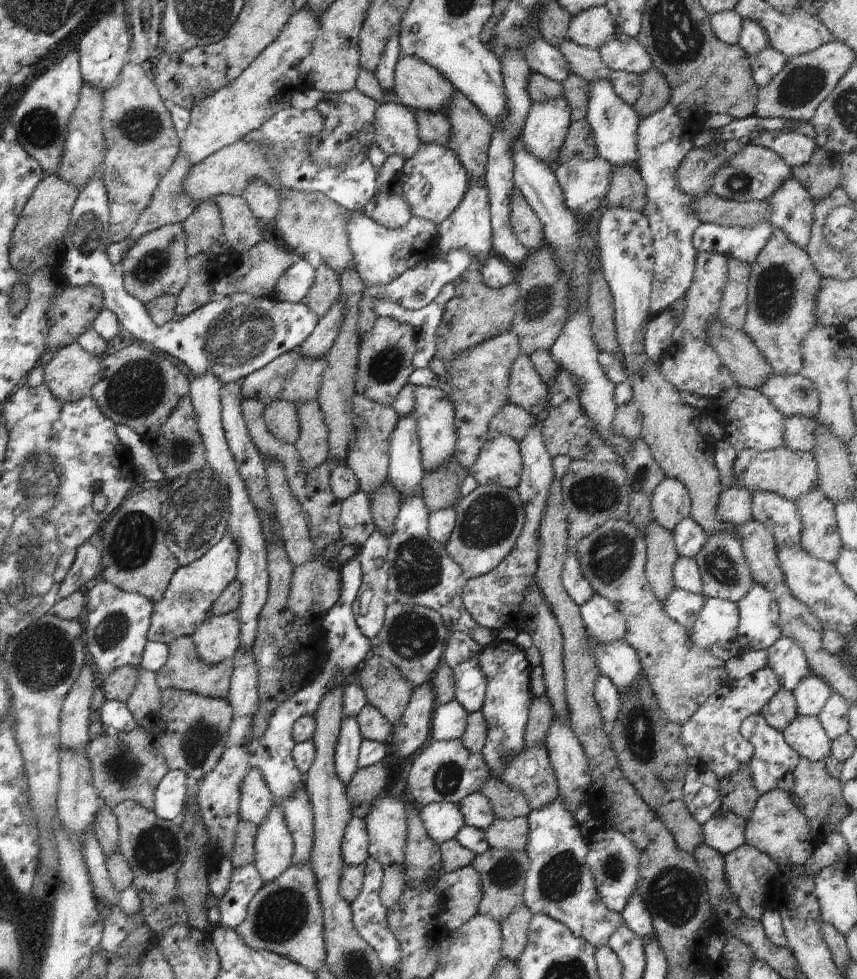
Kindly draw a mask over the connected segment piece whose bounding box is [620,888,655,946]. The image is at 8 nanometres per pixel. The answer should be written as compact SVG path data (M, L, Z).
M637 888L630 893L620 916L624 924L643 940L643 946L648 939L655 936L651 914L642 902Z

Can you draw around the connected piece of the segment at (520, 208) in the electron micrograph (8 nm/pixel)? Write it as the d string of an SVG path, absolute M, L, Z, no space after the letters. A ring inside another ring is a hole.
M518 188L512 193L510 208L511 227L520 244L530 252L546 247L542 223Z

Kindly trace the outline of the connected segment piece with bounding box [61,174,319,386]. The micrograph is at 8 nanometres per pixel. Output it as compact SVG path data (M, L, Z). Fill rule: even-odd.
M94 176L90 181L88 181L82 188L79 188L79 195L76 199L75 205L73 206L68 228L66 229L64 235L64 246L65 253L62 255L61 261L61 273L64 274L65 281L68 281L70 286L86 286L92 285L93 287L98 287L103 292L103 308L111 310L120 321L120 324L124 326L124 329L128 330L130 334L135 338L137 342L144 344L144 346L149 346L152 344L154 347L153 350L160 352L166 356L169 356L176 363L178 363L185 370L191 370L196 377L202 376L206 373L212 373L215 377L218 377L221 383L227 385L228 383L235 383L240 379L245 379L250 373L261 369L263 366L266 366L269 362L272 362L275 358L278 358L281 354L284 354L288 351L300 348L301 344L313 333L314 327L317 325L319 318L314 314L305 304L302 303L285 303L284 301L279 301L276 298L261 296L255 297L248 293L234 293L232 295L228 295L222 297L221 299L213 298L210 302L207 302L204 306L198 308L194 312L191 312L188 316L185 316L183 320L174 321L170 319L166 324L162 326L158 326L149 316L149 312L145 307L144 303L141 303L137 298L134 298L131 294L126 292L126 289L123 285L123 278L120 275L116 275L114 273L114 265L108 259L108 255L106 255L105 249L110 244L108 242L109 235L109 198L107 195L107 190L105 189L105 184L103 183L102 178L98 176Z

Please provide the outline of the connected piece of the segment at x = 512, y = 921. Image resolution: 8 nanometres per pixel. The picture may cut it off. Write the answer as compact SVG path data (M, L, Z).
M522 906L518 908L501 924L502 956L504 959L514 961L520 958L521 952L526 948L529 924L533 914Z

